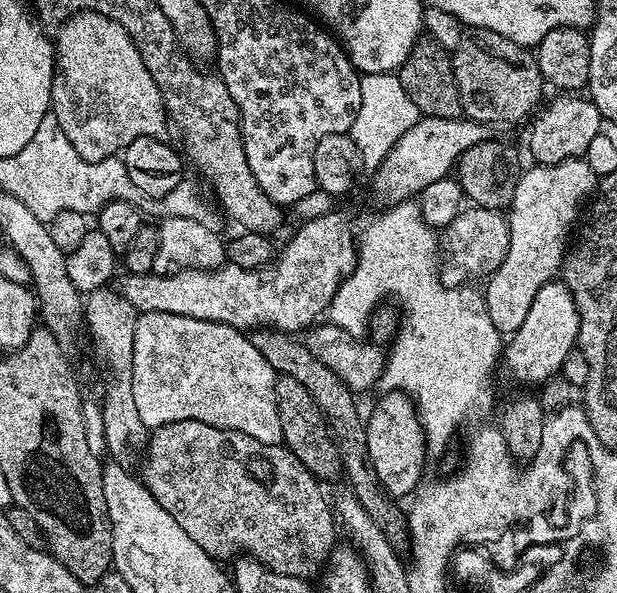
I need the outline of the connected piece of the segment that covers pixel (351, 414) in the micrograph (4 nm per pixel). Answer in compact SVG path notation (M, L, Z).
M261 327L253 331L250 336L251 342L270 362L270 366L282 376L295 378L296 381L302 382L306 390L310 390L310 398L318 406L318 410L328 421L331 439L334 441L334 448L340 451L340 460L344 463L344 472L348 475L351 491L355 493L358 502L365 507L367 514L384 529L385 538L393 546L400 546L405 543L408 526L406 523L405 513L399 512L395 508L393 501L389 499L383 491L378 490L378 481L371 464L368 463L368 447L366 446L366 430L364 429L365 421L362 419L362 412L356 409L357 397L354 392L340 380L334 370L324 365L315 356L307 343L303 339L286 332L277 332L270 328Z

